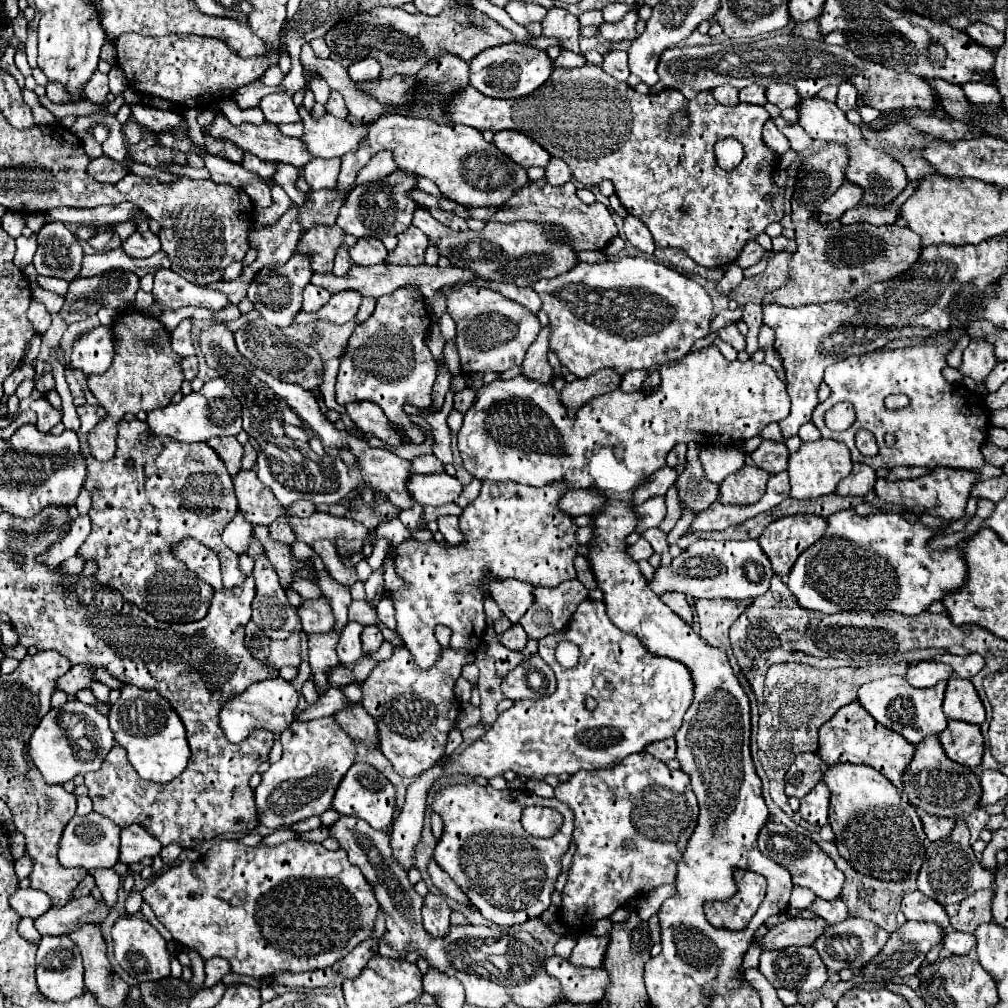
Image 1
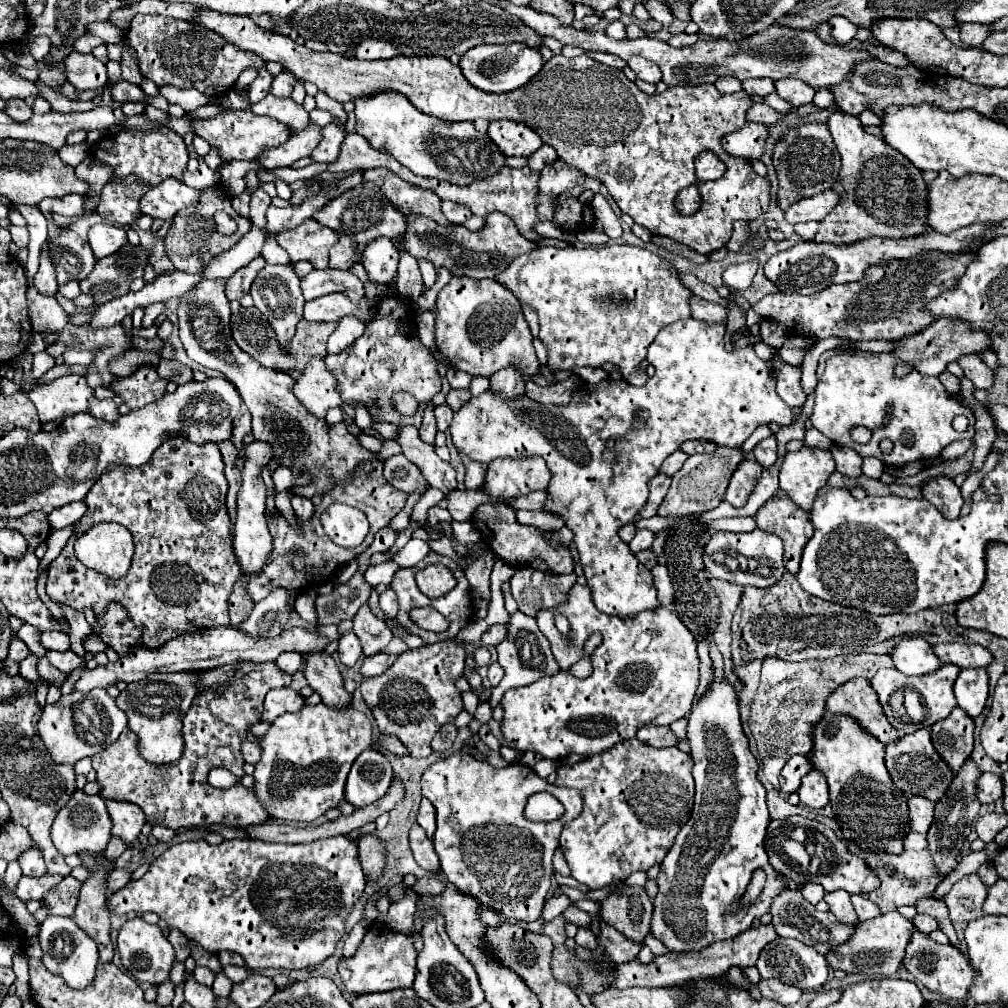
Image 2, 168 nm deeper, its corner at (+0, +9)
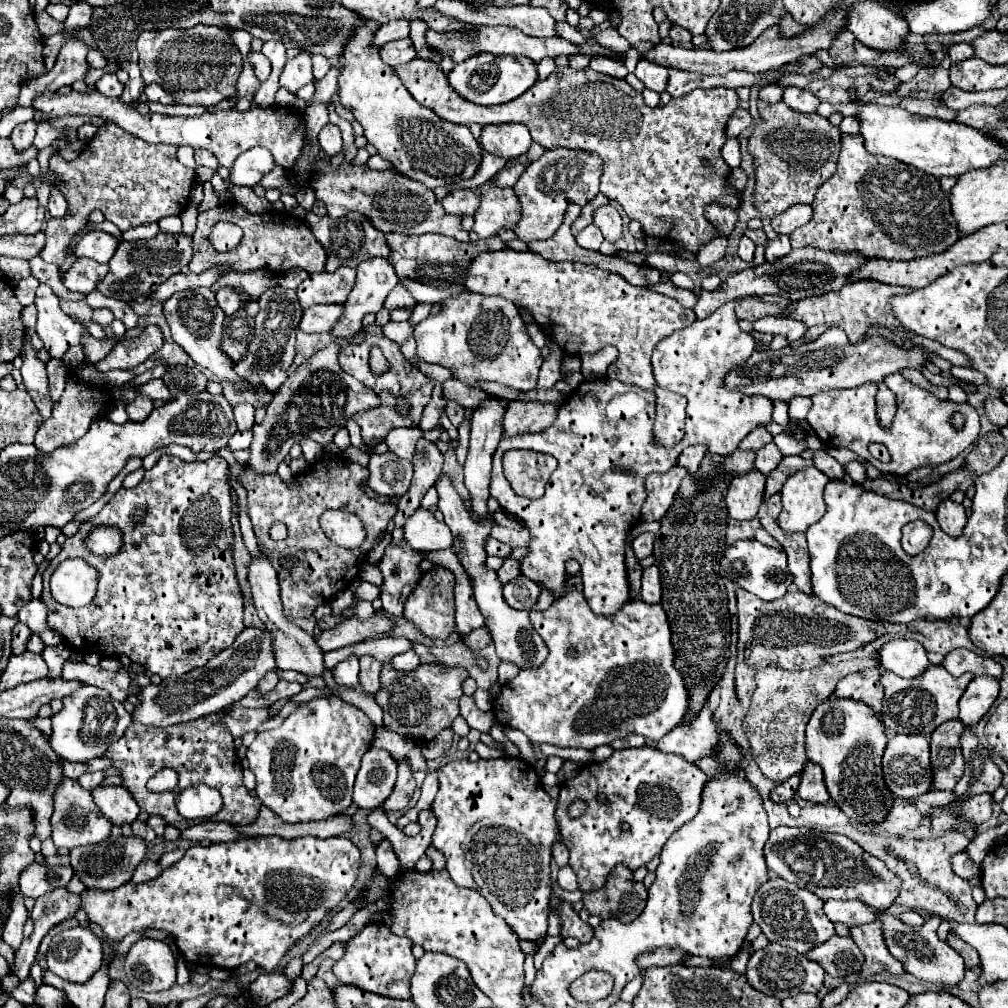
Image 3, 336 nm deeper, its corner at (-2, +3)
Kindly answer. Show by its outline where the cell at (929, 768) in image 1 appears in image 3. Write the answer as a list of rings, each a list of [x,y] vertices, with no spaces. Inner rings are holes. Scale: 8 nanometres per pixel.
[[[896,734],[894,738],[888,740],[884,760],[882,760],[882,770],[884,770],[884,782],[888,790],[894,796],[902,798],[916,798],[932,788],[932,768],[930,768],[930,746],[928,738],[918,734],[918,736],[906,736],[906,734]]]

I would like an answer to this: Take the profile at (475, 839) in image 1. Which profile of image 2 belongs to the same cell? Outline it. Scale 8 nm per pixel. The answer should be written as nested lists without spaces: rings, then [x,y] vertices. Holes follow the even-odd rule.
[[[458,752],[440,762],[434,762],[422,774],[422,796],[428,798],[436,808],[436,832],[432,836],[434,850],[440,858],[440,866],[444,876],[458,886],[458,890],[466,896],[472,896],[482,906],[494,908],[504,914],[508,920],[522,920],[532,922],[542,914],[546,894],[550,890],[550,876],[552,876],[552,856],[560,846],[562,826],[570,820],[580,816],[582,812],[582,796],[578,790],[572,788],[558,788],[548,780],[536,776],[534,770],[512,764],[508,768],[494,768],[486,762],[476,760],[470,754]],[[534,792],[550,792],[556,796],[566,812],[556,822],[530,822],[524,818],[524,806],[530,794]]]

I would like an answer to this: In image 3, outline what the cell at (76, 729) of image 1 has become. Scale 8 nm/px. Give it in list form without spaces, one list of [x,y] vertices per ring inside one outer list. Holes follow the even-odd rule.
[[[82,684],[74,694],[66,696],[64,708],[52,716],[52,738],[50,746],[52,750],[70,760],[70,762],[86,762],[92,758],[100,758],[108,750],[108,746],[116,740],[120,740],[126,732],[126,728],[132,722],[132,716],[124,710],[122,702],[114,700],[106,690]]]

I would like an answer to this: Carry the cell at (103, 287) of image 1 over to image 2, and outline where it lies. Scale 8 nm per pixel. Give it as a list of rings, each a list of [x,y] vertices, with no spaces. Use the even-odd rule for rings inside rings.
[[[126,244],[114,256],[106,256],[96,262],[86,280],[80,280],[82,294],[90,294],[96,306],[110,302],[112,298],[130,292],[132,280],[144,274],[148,252],[142,246]]]

